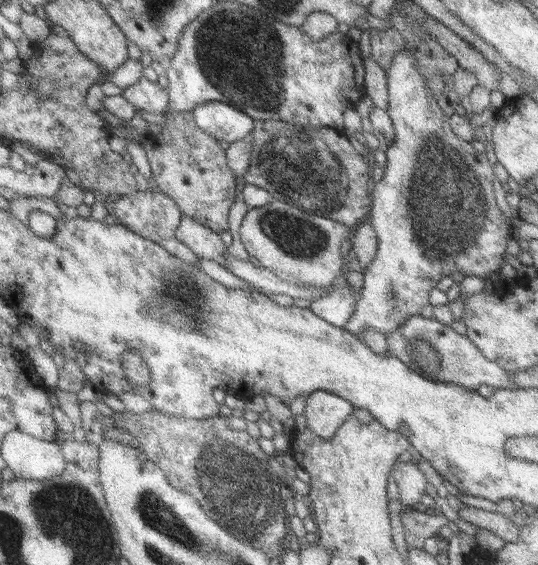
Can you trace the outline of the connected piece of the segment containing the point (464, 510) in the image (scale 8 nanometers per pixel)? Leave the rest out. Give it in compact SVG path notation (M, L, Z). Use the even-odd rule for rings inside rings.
M462 504L460 510L457 511L457 515L459 515L461 520L476 525L481 531L490 532L501 541L517 541L519 529L501 514L477 510Z

